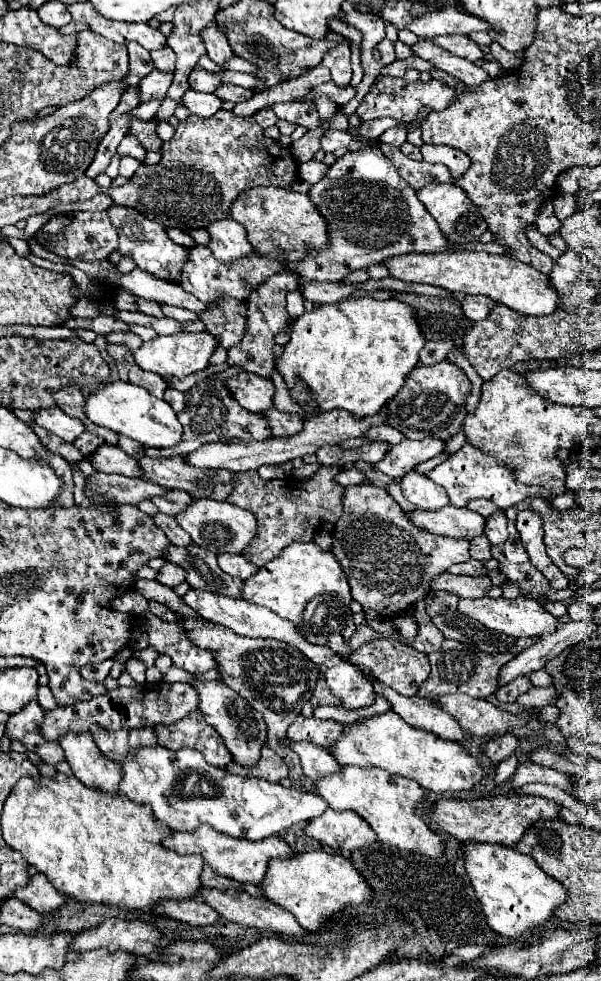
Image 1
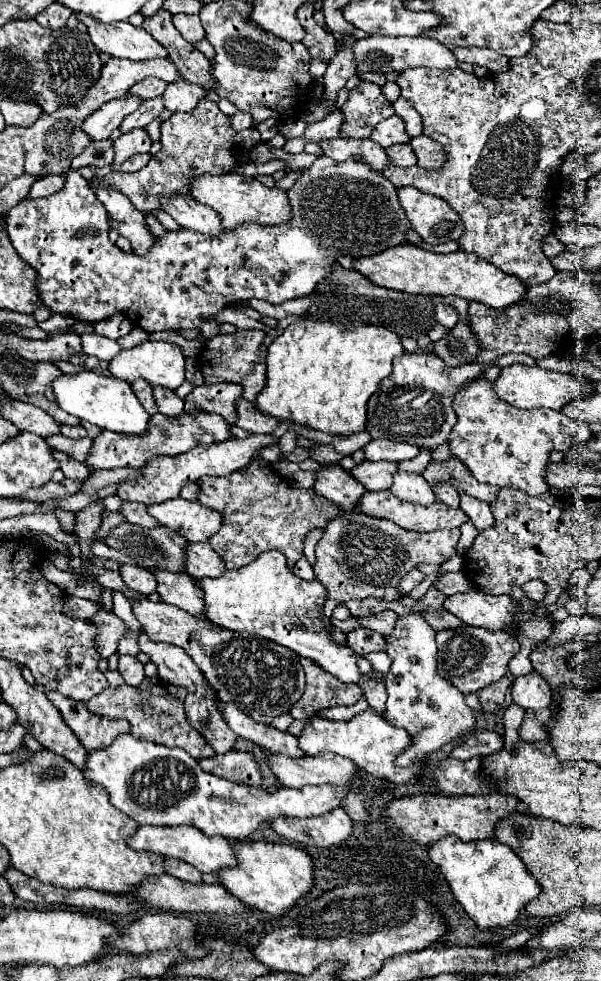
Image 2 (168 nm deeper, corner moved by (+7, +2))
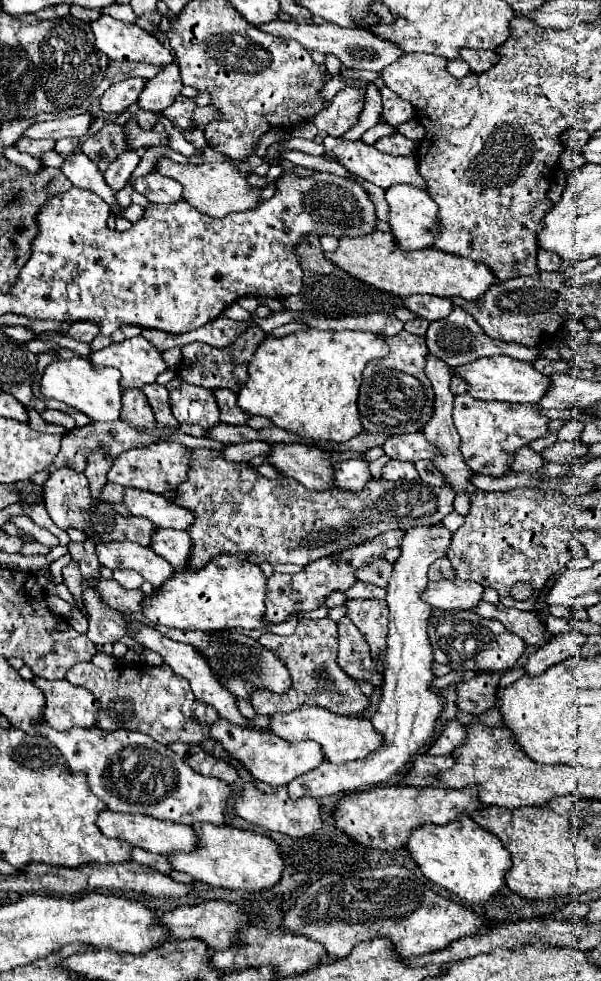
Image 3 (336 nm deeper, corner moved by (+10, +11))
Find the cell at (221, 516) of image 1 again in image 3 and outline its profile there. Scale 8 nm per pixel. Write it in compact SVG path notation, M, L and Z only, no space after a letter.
M127 489L125 491L125 505L131 515L147 517L157 527L171 527L171 529L189 529L195 521L195 513L187 507L177 505L175 501L141 489Z

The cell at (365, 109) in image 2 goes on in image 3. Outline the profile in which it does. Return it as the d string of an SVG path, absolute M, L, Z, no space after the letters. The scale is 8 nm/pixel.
M347 85L333 97L333 101L323 111L315 115L313 123L327 135L341 137L359 123L363 107L365 107L365 89Z

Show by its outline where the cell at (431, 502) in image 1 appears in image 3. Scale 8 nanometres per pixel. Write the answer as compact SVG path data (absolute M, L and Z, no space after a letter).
M389 461L383 467L383 479L389 479L389 481L413 481L413 479L419 479L419 473L417 473L413 463Z

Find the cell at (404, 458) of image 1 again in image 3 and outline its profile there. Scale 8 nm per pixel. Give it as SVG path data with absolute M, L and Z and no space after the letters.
M347 459L335 463L335 483L339 489L363 489L371 479L369 461L365 459Z

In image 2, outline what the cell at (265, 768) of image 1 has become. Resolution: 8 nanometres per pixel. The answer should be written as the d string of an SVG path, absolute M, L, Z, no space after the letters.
M230 750L226 754L216 754L212 758L198 760L198 766L210 774L216 774L218 778L226 778L230 782L240 782L248 786L260 786L262 774L258 770L258 764L254 762L252 754Z

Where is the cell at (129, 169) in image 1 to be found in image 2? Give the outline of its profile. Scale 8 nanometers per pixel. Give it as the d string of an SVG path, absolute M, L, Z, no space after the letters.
M130 130L126 134L122 134L116 142L114 142L114 152L116 152L116 158L114 162L116 164L122 164L126 162L130 156L134 154L144 154L148 152L152 146L150 138L148 138L148 132L146 130Z

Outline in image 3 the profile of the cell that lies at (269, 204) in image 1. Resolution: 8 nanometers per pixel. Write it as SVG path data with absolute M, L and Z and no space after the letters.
M167 157L159 159L157 171L165 177L179 181L185 187L185 201L195 205L201 213L211 217L225 217L235 211L247 211L261 205L261 189L249 185L247 177L239 173L235 163L203 163L203 165L181 165Z

